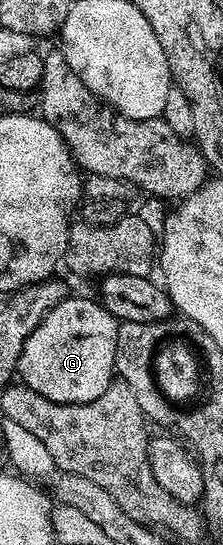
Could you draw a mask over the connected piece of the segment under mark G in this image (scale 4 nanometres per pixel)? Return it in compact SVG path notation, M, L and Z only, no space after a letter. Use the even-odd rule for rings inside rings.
M67 296L63 302L56 304L56 308L52 308L52 312L48 312L48 316L44 316L44 320L38 325L36 332L32 332L32 336L28 336L22 354L18 358L17 373L20 375L21 385L40 392L40 396L53 402L96 400L96 396L104 393L116 378L114 361L116 360L118 323L118 319L109 314L101 301L94 299L93 302L90 298Z

